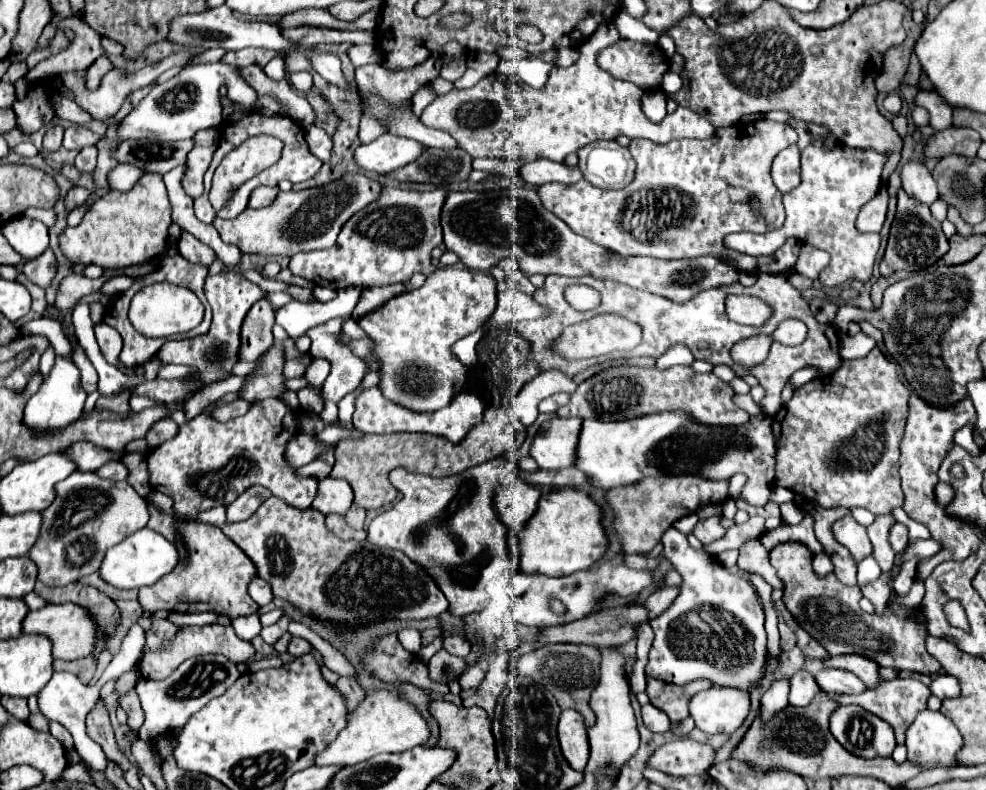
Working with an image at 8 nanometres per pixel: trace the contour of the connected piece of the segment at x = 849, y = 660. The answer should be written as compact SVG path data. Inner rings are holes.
M842 655L842 661L824 659L824 665L826 667L834 667L834 669L850 671L856 677L860 677L868 687L872 687L872 685L876 685L880 681L880 677L878 677L878 669L880 667L876 663L872 663L872 659L862 657L862 655Z

